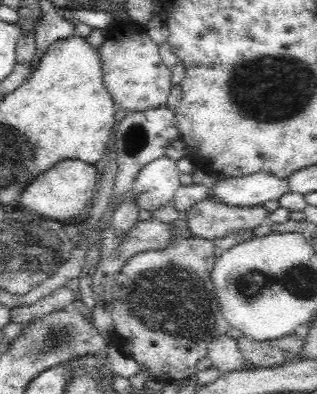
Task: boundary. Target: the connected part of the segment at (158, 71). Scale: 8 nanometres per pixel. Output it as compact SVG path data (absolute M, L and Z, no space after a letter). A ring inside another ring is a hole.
M115 21L106 30L107 39L104 44L98 47L97 51L102 60L102 80L116 107L124 108L128 113L142 112L148 109L155 109L166 104L167 97L172 89L171 68L164 64L159 55L159 46L147 35L145 26L128 21Z

